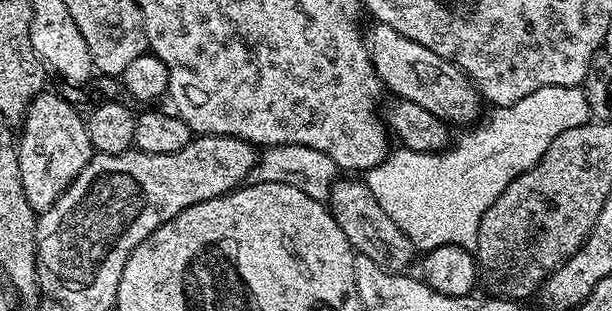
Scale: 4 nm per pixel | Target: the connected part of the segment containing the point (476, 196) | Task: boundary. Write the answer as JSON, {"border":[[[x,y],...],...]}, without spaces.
{"border":[[[581,87],[535,89],[535,93],[523,97],[523,101],[515,101],[515,105],[499,107],[490,112],[486,123],[478,122],[462,130],[465,132],[458,139],[456,136],[455,142],[446,150],[431,153],[397,149],[394,155],[392,152],[378,167],[372,167],[367,172],[367,182],[371,193],[375,193],[375,201],[379,201],[379,205],[383,205],[383,213],[387,213],[387,217],[391,217],[391,221],[403,229],[414,248],[427,252],[439,245],[469,247],[476,244],[479,221],[483,213],[491,209],[495,197],[499,197],[499,193],[503,193],[503,189],[507,189],[515,177],[535,166],[543,153],[547,153],[547,145],[551,145],[559,133],[575,129],[591,119],[588,97]]]}

